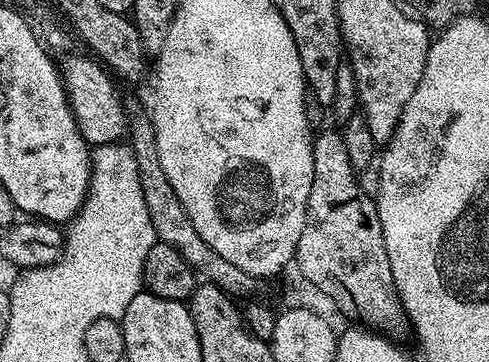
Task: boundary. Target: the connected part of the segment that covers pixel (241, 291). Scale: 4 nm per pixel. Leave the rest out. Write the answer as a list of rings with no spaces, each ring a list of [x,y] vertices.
[[[145,113],[136,116],[134,114],[129,119],[128,145],[138,167],[142,196],[150,213],[157,241],[166,246],[174,246],[174,250],[178,250],[178,254],[182,254],[182,258],[186,258],[186,262],[196,271],[196,275],[201,281],[218,286],[233,298],[250,295],[258,284],[257,277],[248,276],[246,270],[238,270],[238,266],[226,262],[226,258],[222,258],[222,254],[210,250],[210,246],[206,246],[206,242],[202,242],[198,230],[194,230],[194,222],[190,222],[190,214],[186,214],[186,210],[182,210],[182,202],[178,202],[178,194],[174,194],[174,186],[170,186],[170,180],[163,173],[162,162],[158,159],[157,138],[151,119]]]

